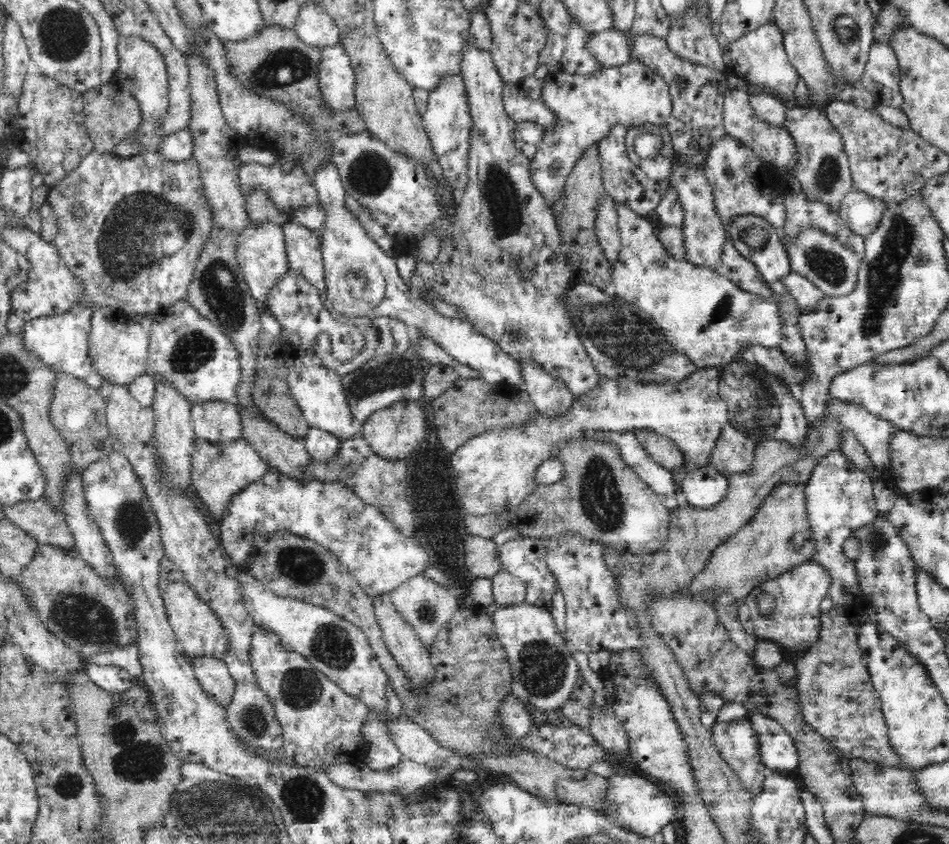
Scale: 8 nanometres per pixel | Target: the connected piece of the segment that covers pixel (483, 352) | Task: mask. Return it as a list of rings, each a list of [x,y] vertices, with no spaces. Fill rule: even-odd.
[[[324,164],[316,170],[313,176],[313,183],[318,191],[318,198],[324,210],[328,210],[325,222],[324,234],[322,234],[321,249],[324,261],[324,278],[327,292],[327,299],[333,304],[333,309],[339,315],[348,318],[355,317],[392,317],[404,321],[404,324],[417,333],[422,333],[426,337],[438,343],[452,358],[455,358],[462,365],[473,368],[478,372],[479,378],[492,386],[506,383],[507,386],[516,389],[523,389],[525,381],[523,378],[523,368],[520,362],[504,352],[493,340],[478,332],[473,324],[468,320],[459,318],[448,318],[440,314],[435,308],[422,300],[420,296],[414,294],[410,287],[400,276],[396,256],[390,256],[384,252],[367,234],[363,226],[357,222],[355,214],[351,212],[352,202],[348,199],[345,186],[341,181],[341,176],[337,167],[331,164]]]

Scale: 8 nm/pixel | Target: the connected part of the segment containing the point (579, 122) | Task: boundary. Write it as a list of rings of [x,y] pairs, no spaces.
[[[640,61],[604,67],[593,75],[548,72],[544,79],[541,99],[554,112],[556,122],[545,127],[543,141],[531,162],[531,177],[549,206],[565,190],[566,179],[580,155],[608,136],[614,126],[636,127],[646,123],[664,126],[672,112],[669,85]]]

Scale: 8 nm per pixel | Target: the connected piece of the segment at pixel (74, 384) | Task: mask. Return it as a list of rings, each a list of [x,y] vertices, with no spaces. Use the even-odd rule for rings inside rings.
[[[57,374],[49,419],[64,438],[75,468],[81,472],[86,470],[89,464],[98,462],[112,452],[106,412],[107,405],[99,390],[90,388],[70,374]]]

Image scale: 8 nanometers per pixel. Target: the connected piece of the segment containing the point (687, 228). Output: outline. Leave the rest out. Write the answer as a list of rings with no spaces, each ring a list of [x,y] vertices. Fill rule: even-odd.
[[[678,153],[674,155],[674,168],[668,178],[667,185],[671,185],[678,193],[685,216],[683,220],[684,249],[686,249],[686,260],[698,266],[707,266],[715,269],[722,258],[726,233],[724,223],[718,209],[714,205],[714,189],[708,182],[703,168],[689,168],[678,159]]]

